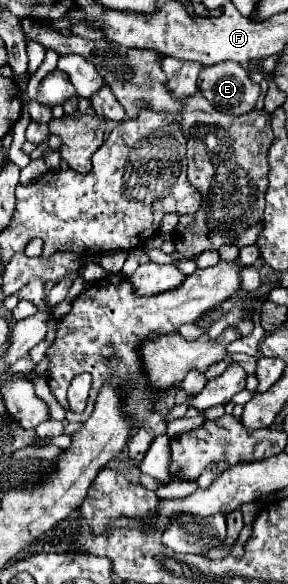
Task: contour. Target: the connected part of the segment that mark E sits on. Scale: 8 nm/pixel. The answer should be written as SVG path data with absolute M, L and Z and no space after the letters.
M236 62L206 66L200 72L198 88L216 110L226 114L250 112L260 96L260 86L250 82L248 70Z

